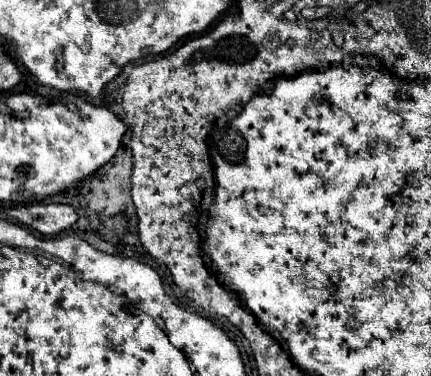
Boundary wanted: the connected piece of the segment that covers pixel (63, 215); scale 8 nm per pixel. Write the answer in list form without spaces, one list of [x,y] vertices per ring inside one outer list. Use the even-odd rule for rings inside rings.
[[[30,204],[30,206],[10,208],[4,212],[46,236],[60,234],[78,220],[76,210],[68,204]]]

